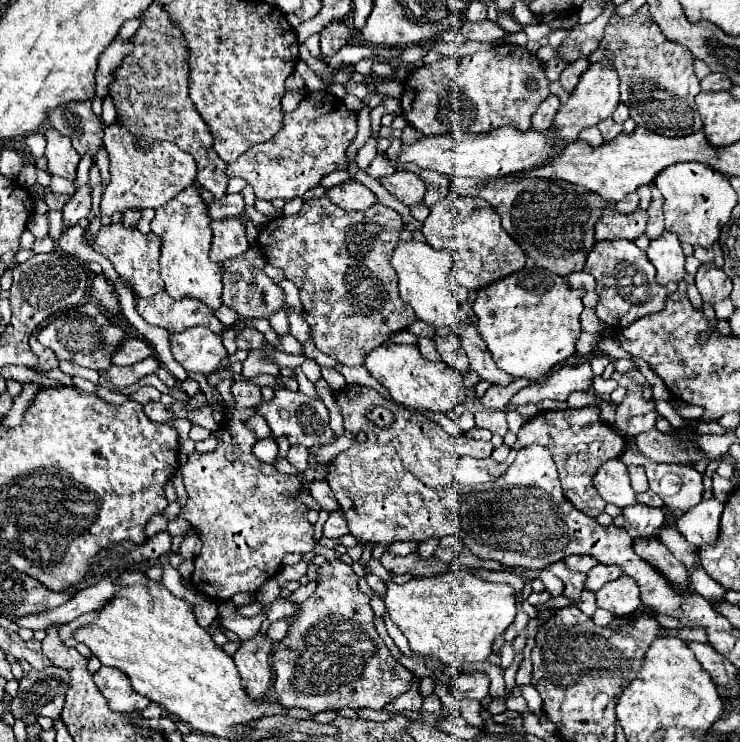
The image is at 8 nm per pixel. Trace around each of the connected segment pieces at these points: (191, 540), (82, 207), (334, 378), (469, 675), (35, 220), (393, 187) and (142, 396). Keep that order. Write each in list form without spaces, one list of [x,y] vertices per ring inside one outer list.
[[[185,534],[185,540],[183,540],[181,546],[179,546],[177,554],[183,556],[183,558],[187,558],[187,560],[191,560],[191,558],[195,558],[199,552],[201,552],[201,540],[199,540],[199,536],[195,536],[195,534]]]
[[[83,184],[73,196],[71,200],[65,204],[63,208],[63,216],[65,216],[65,228],[77,224],[81,218],[87,218],[91,212],[91,186]]]
[[[321,367],[321,374],[334,391],[339,391],[347,386],[345,378],[333,368]]]
[[[463,672],[453,680],[451,694],[455,698],[483,700],[489,694],[489,678],[485,672]]]
[[[33,214],[27,228],[33,232],[35,238],[45,238],[47,232],[49,232],[49,220],[47,220],[47,214]]]
[[[393,172],[391,176],[379,178],[379,184],[407,206],[421,202],[425,194],[425,184],[413,172]]]
[[[139,388],[129,398],[137,400],[137,402],[143,402],[143,404],[149,404],[149,402],[159,402],[161,400],[161,392],[157,388]]]

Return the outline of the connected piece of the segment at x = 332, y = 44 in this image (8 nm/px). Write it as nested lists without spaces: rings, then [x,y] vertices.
[[[331,20],[321,32],[321,54],[323,56],[331,56],[335,54],[341,46],[347,44],[349,38],[349,28],[345,26],[343,20]]]

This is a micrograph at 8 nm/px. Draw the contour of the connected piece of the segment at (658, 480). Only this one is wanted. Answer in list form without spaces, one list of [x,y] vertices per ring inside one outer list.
[[[629,448],[620,456],[626,465],[642,465],[647,470],[649,488],[673,510],[689,510],[701,502],[703,476],[693,466],[683,464],[659,464]]]

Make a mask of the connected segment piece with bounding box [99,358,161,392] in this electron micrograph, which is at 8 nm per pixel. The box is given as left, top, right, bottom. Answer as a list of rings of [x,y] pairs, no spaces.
[[[145,358],[143,362],[137,362],[133,366],[111,366],[109,370],[99,370],[99,384],[111,392],[119,392],[121,388],[127,388],[131,384],[137,384],[141,378],[157,372],[159,360]]]

